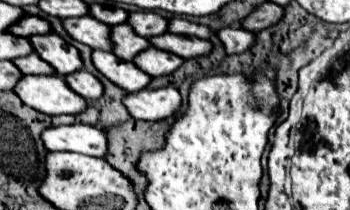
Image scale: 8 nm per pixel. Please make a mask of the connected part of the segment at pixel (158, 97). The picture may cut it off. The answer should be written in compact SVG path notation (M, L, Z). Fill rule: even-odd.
M174 87L142 89L136 93L126 93L122 103L132 119L160 121L176 113L180 107L180 93Z

